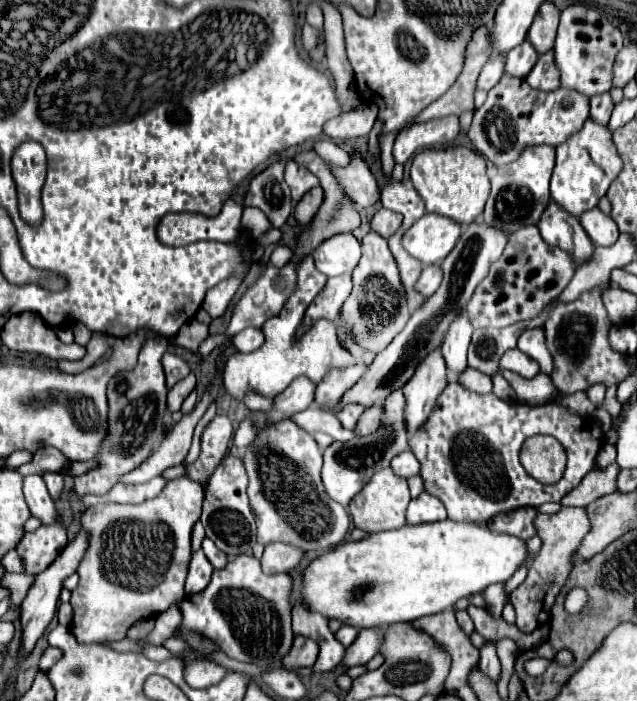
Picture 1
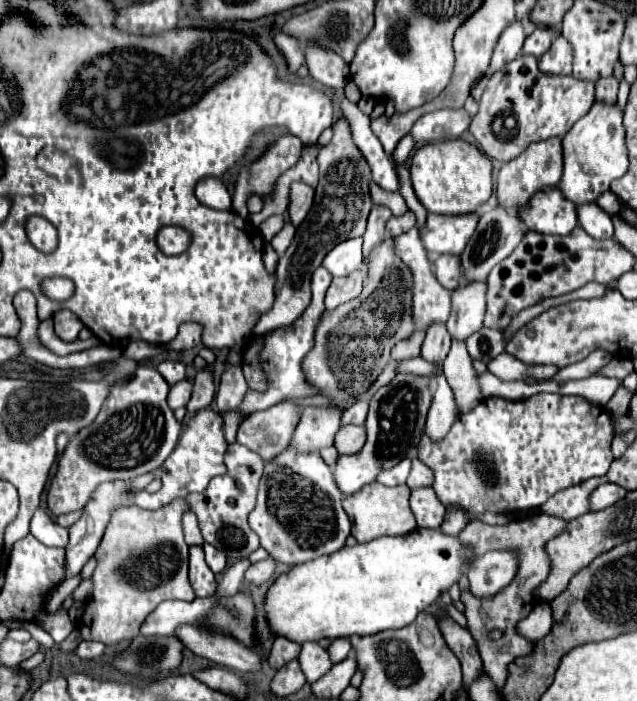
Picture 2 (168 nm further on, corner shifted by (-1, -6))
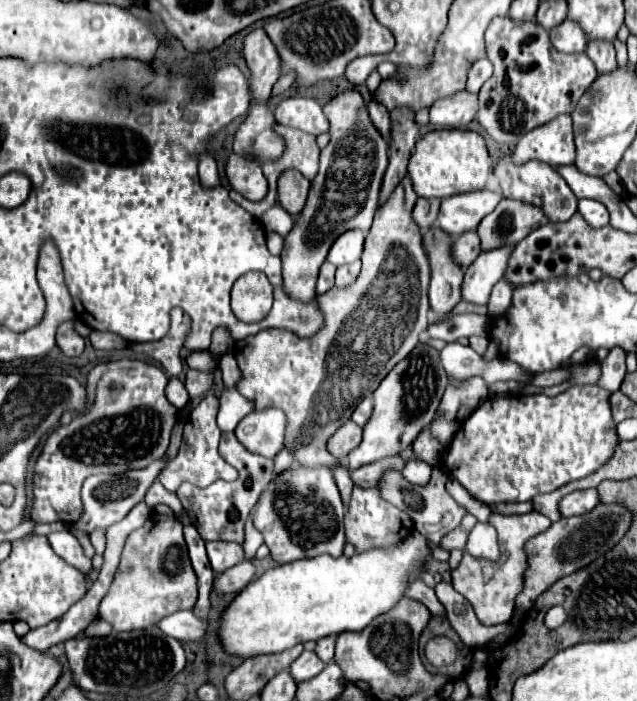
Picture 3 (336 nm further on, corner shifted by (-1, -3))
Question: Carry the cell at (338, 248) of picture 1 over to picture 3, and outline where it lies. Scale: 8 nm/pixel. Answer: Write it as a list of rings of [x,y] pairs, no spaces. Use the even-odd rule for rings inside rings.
[[[349,230],[335,240],[327,260],[335,266],[343,266],[359,260],[363,254],[363,242],[365,242],[365,234],[361,230]]]

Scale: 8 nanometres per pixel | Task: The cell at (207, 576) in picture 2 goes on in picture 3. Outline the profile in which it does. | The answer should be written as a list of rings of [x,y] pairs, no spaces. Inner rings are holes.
[[[185,526],[185,542],[189,548],[189,558],[191,558],[193,570],[197,574],[197,586],[199,586],[199,600],[197,600],[195,608],[205,610],[205,606],[209,606],[209,594],[213,588],[215,574],[213,574],[213,568],[209,566],[209,558],[205,554],[205,542],[193,526]]]

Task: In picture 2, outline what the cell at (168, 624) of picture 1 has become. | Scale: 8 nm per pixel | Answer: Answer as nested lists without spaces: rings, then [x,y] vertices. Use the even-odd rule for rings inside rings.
[[[81,641],[75,655],[85,659],[85,661],[95,661],[95,659],[99,659],[103,655],[103,645],[97,643],[97,641]]]

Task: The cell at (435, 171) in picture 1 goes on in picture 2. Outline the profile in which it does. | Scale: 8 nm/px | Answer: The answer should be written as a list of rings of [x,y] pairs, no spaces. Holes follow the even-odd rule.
[[[453,139],[437,141],[437,145],[423,145],[411,159],[411,181],[415,195],[429,213],[441,215],[465,215],[483,207],[493,193],[491,159],[485,157],[475,145]]]

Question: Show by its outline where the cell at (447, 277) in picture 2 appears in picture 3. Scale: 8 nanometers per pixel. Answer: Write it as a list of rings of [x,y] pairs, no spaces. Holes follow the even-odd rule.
[[[477,232],[461,234],[461,238],[455,238],[451,244],[451,258],[459,268],[467,268],[477,256],[479,256],[479,238]]]

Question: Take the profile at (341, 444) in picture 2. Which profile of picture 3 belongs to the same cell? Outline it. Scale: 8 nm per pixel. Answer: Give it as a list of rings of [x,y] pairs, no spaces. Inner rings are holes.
[[[347,420],[347,422],[329,438],[327,450],[329,450],[337,460],[343,460],[353,448],[359,446],[361,434],[363,434],[363,428],[357,426],[353,420]]]

